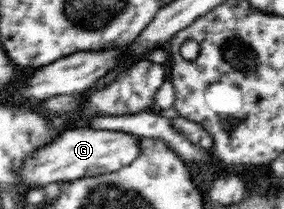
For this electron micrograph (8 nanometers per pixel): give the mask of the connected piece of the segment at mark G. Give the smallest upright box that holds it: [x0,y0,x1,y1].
[22,127,144,188]

